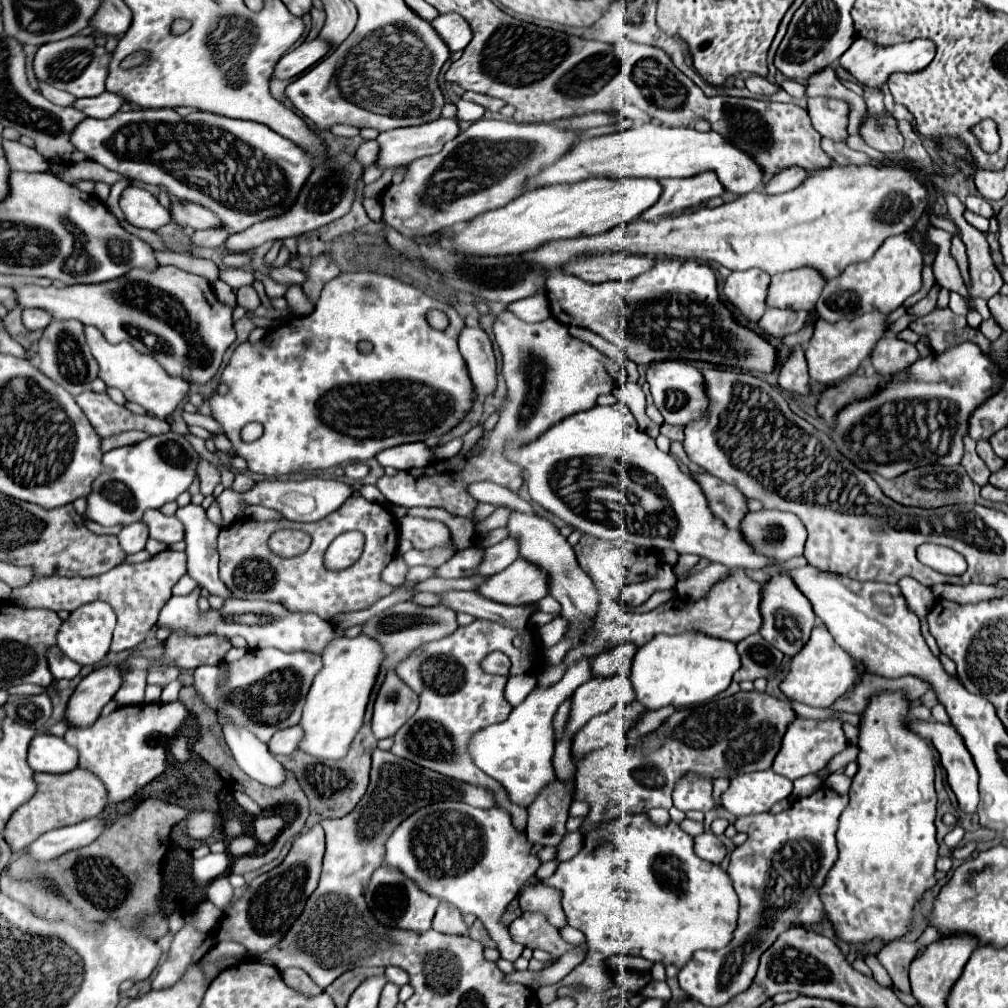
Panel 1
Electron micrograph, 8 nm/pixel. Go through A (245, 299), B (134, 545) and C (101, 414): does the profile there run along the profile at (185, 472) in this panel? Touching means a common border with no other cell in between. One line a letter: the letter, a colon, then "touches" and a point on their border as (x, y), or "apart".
A: apart
B: touches (132, 522)
C: touches (160, 434)

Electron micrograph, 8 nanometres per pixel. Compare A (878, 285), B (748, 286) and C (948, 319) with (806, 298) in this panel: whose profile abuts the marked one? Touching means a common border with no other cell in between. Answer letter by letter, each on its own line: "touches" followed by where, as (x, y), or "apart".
A: touches (820, 294)
B: touches (767, 291)
C: apart

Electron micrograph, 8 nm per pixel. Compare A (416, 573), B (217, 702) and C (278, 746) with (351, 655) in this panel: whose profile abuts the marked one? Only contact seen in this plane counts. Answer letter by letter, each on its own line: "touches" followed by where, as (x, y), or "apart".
A: apart
B: touches (309, 689)
C: touches (303, 732)

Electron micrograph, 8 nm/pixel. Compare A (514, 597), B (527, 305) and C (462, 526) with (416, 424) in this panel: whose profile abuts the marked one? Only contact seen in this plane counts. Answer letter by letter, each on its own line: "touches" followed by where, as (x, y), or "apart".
A: apart
B: apart
C: apart

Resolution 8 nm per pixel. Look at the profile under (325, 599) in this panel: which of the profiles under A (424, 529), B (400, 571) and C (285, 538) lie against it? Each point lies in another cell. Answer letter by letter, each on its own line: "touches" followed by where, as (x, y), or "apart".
A: touches (396, 528)
B: touches (383, 570)
C: touches (278, 554)

